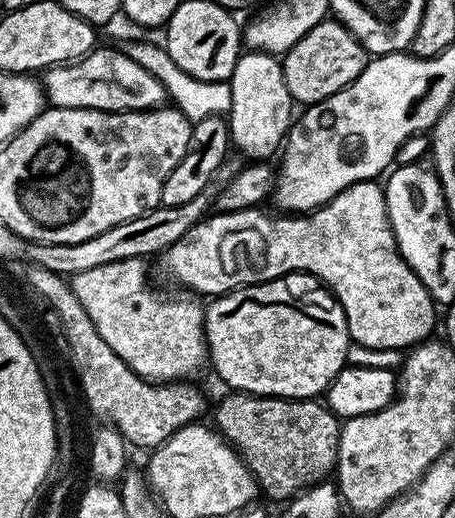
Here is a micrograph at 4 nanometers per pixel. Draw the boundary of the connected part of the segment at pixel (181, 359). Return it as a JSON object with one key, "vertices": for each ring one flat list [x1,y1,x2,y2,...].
{"vertices":[[143,259,113,261,72,275,69,282,101,341,105,341,129,369,152,383,194,380,194,375,209,359,207,334,203,332,204,304,183,289,176,295,158,295,147,284,145,264]]}

